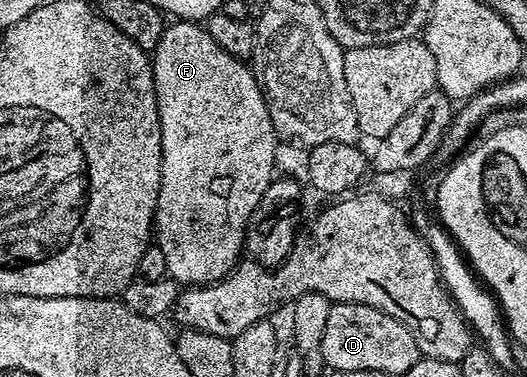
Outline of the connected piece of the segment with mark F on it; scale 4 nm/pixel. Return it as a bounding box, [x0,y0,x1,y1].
[150,20,278,287]

